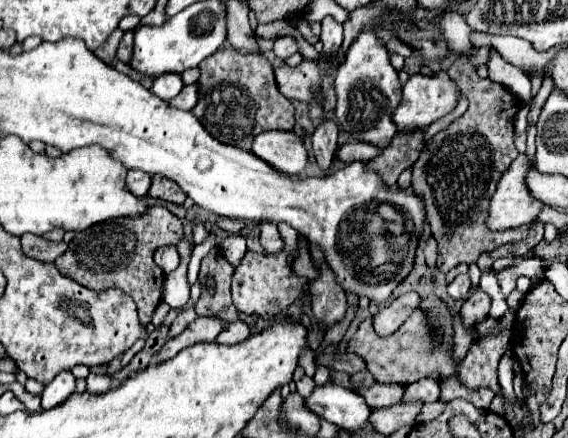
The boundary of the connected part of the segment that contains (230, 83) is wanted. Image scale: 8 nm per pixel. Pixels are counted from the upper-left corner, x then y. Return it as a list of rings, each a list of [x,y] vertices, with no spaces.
[[[219,49],[201,65],[201,95],[193,109],[201,125],[221,143],[249,149],[255,135],[271,129],[293,129],[293,103],[279,91],[273,67],[262,55],[243,54],[237,49]]]

